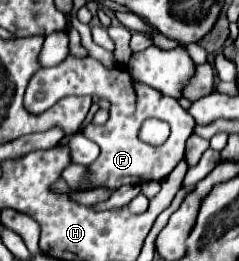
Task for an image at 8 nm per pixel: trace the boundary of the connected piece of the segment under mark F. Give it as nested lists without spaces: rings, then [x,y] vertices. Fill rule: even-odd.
[[[68,56],[64,62],[60,62],[54,68],[40,68],[38,76],[34,76],[28,84],[26,96],[24,96],[24,106],[28,112],[38,114],[46,112],[65,96],[100,96],[110,100],[110,118],[103,125],[89,123],[83,130],[92,142],[100,146],[100,156],[98,160],[90,166],[92,180],[88,188],[104,186],[104,188],[120,188],[122,184],[142,184],[148,180],[164,180],[172,168],[182,160],[185,152],[186,140],[193,133],[196,124],[194,118],[174,100],[172,96],[164,96],[162,92],[134,82],[126,70],[126,66],[116,66],[114,70],[106,70],[98,60],[86,56]],[[42,92],[44,98],[36,98],[36,94]],[[158,116],[160,120],[168,122],[172,128],[170,138],[164,142],[164,146],[150,146],[144,144],[138,138],[140,126],[146,118]]]

